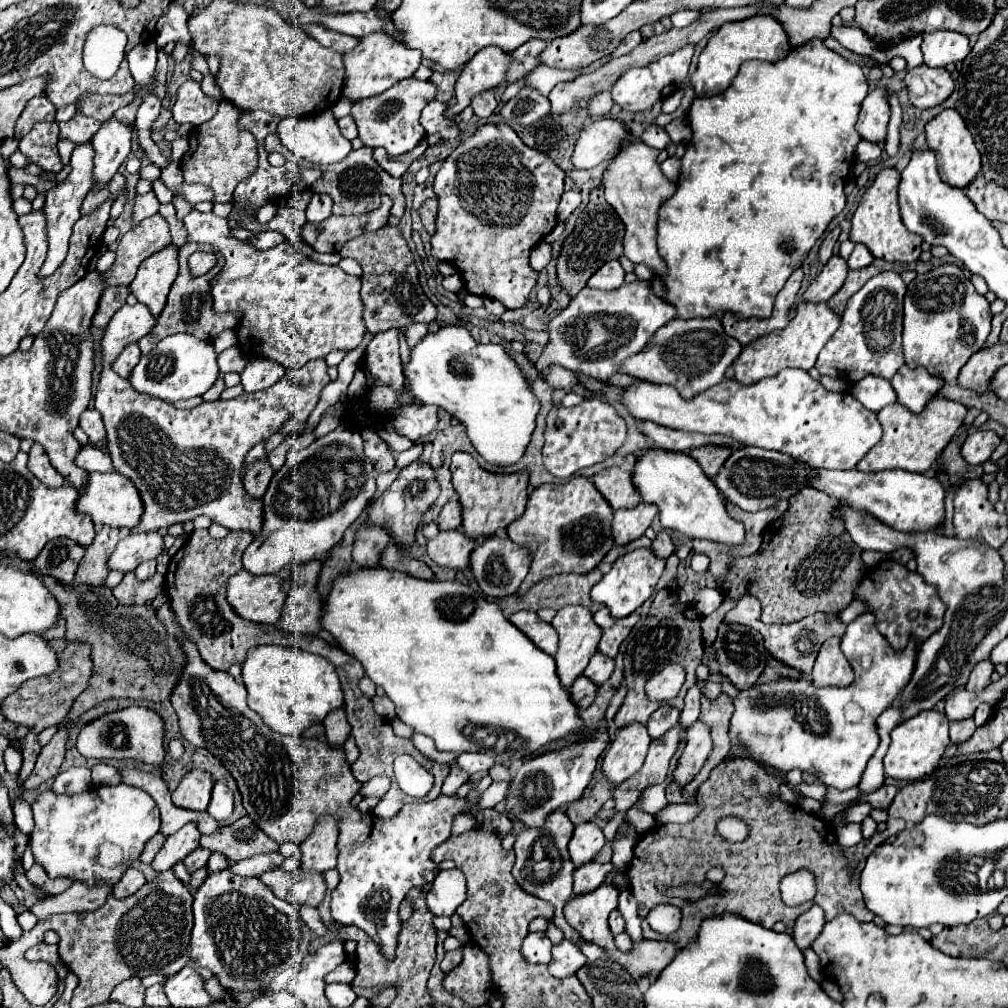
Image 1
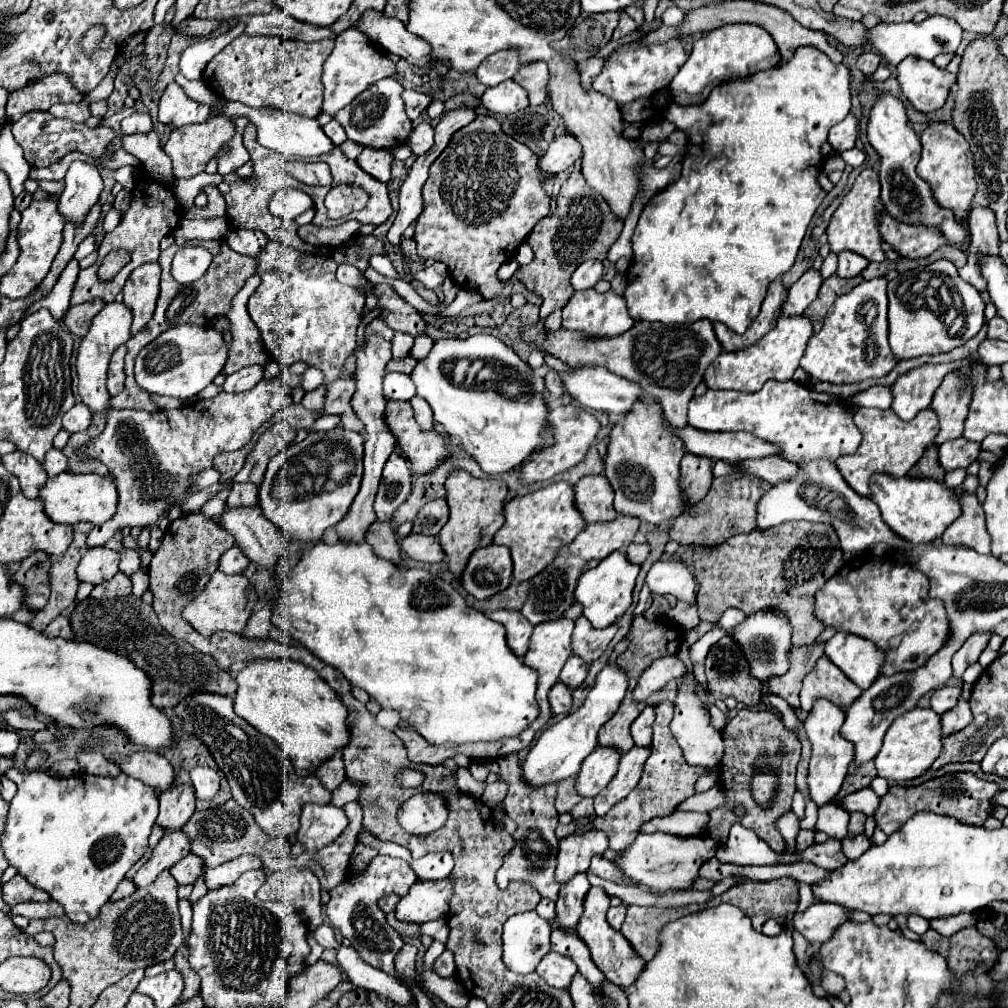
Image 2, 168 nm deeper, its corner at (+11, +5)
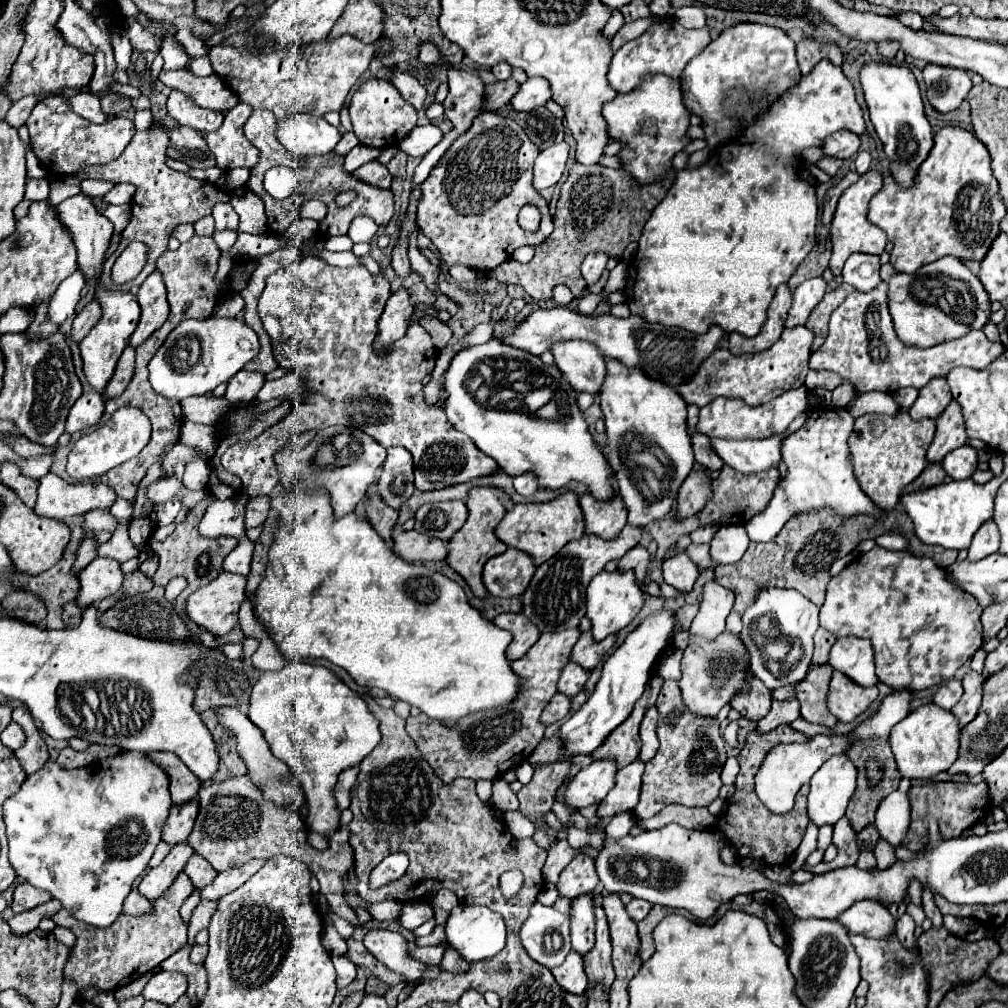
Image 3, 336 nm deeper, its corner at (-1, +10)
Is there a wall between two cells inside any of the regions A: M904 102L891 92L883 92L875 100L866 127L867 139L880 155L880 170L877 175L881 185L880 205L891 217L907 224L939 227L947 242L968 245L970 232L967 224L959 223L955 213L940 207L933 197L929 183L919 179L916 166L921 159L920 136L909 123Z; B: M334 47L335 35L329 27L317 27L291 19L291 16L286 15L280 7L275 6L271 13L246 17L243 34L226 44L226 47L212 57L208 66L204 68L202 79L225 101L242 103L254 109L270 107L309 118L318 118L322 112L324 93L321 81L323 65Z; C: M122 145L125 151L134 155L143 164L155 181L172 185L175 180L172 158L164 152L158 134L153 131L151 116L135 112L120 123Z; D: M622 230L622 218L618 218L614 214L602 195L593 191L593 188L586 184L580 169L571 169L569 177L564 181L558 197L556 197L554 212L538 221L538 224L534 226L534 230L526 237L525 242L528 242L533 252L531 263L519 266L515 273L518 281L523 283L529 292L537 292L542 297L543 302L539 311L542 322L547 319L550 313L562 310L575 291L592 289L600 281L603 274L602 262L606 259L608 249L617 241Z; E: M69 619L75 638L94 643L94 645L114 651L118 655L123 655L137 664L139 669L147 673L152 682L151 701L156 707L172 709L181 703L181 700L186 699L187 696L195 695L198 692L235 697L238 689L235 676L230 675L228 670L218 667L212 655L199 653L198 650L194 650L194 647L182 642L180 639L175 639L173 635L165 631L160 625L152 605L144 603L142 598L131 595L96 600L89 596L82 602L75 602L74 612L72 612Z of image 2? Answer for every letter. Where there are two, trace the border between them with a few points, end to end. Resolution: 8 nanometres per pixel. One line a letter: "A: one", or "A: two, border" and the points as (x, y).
A: one
B: two, border (243, 34), (275, 35), (304, 41), (314, 41), (324, 37), (334, 38)
C: two, border (152, 130), (137, 133), (123, 134)
D: two, border (601, 262), (596, 259), (588, 259), (571, 273), (569, 282), (575, 290)
E: one

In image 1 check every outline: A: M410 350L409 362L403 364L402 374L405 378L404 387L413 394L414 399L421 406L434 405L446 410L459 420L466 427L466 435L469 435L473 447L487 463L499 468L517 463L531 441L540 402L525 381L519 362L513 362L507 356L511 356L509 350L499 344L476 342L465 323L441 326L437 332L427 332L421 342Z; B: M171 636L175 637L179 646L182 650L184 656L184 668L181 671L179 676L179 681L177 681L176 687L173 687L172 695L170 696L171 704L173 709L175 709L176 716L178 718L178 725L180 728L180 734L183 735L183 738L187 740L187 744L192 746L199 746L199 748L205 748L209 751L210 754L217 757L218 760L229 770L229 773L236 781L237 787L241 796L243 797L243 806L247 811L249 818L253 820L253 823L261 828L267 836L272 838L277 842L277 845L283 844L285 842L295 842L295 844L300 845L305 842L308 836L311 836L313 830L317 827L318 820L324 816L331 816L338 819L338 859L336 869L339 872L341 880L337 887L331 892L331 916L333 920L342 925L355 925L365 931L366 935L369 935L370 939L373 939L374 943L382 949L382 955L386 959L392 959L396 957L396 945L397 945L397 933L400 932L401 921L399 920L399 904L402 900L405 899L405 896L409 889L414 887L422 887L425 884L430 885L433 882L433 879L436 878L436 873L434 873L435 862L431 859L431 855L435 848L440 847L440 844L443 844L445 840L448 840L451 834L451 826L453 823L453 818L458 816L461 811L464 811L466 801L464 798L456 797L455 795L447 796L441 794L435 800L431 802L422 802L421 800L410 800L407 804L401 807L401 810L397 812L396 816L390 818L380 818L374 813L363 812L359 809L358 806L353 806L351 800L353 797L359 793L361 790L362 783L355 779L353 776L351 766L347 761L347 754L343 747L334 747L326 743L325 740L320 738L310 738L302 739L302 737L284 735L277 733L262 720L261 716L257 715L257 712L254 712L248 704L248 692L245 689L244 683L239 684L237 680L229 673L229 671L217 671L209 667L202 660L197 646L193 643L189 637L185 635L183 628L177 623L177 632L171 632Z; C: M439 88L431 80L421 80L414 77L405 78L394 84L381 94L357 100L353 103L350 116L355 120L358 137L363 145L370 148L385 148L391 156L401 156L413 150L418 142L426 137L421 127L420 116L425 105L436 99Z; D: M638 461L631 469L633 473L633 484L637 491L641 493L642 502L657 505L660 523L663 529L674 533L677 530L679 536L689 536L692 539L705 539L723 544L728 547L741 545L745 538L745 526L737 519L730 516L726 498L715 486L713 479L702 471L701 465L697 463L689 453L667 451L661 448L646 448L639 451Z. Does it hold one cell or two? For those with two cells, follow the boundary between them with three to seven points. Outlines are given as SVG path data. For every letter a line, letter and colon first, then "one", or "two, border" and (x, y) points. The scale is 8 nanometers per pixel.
A: one
B: one
C: one
D: one

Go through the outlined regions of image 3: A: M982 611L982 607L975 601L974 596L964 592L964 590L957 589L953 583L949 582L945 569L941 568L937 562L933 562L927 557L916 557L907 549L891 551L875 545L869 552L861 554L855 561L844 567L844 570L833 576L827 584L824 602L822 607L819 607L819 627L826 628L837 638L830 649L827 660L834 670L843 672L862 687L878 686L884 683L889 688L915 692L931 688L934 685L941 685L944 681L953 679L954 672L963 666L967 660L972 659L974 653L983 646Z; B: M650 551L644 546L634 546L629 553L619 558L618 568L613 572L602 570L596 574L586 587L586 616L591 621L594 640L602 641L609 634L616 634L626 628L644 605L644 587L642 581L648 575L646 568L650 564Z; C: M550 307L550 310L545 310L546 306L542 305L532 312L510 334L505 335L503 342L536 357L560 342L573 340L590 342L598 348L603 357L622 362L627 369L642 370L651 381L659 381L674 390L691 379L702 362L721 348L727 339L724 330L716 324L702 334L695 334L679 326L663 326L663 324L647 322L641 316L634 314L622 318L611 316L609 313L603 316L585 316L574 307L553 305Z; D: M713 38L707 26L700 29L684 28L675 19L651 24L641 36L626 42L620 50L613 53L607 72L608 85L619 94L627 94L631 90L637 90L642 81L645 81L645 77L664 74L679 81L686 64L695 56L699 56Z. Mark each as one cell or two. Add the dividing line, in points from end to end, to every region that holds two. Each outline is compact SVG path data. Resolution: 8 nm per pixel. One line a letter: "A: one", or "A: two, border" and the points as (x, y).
A: two, border (837, 639), (845, 635), (866, 637), (871, 642), (874, 671), (881, 682)
B: two, border (616, 569), (630, 569), (642, 587)
C: one
D: one

